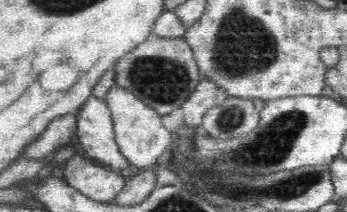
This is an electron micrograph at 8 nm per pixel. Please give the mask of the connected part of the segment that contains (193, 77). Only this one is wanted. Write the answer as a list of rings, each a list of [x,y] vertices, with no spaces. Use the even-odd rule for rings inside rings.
[[[151,34],[115,62],[115,84],[131,91],[159,115],[170,114],[196,90],[202,76],[185,37],[165,39]]]

